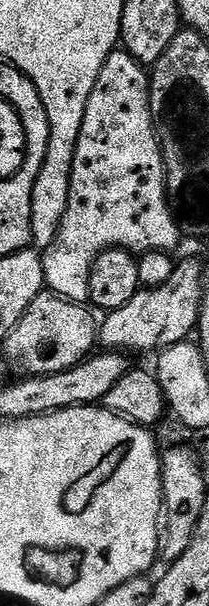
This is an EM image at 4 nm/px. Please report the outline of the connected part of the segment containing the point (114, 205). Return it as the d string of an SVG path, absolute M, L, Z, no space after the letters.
M116 49L109 53L105 65L101 69L101 77L89 97L89 105L85 113L85 121L81 129L81 137L77 141L77 153L73 161L73 177L71 178L71 192L69 193L69 205L65 209L65 217L59 226L59 232L55 234L55 240L42 252L43 256L43 282L48 292L54 293L60 299L69 299L73 303L86 304L91 298L89 293L89 281L91 280L91 270L93 261L103 251L108 251L114 247L121 247L125 251L132 253L142 253L144 251L165 251L174 252L174 247L181 240L181 228L179 220L175 217L175 212L171 209L171 201L167 197L167 170L165 161L161 153L159 138L155 132L155 122L151 112L151 77L148 68L144 64L138 63L128 51Z

